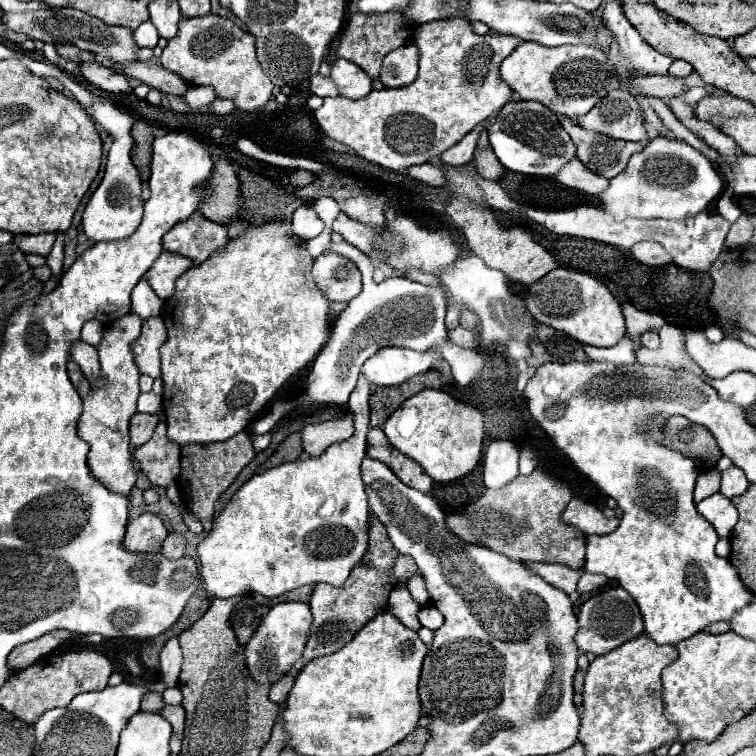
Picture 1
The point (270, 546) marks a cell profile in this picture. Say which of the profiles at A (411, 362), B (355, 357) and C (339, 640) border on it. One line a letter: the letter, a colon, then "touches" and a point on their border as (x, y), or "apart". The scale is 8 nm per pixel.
A: touches (367, 380)
B: touches (353, 389)
C: touches (356, 564)

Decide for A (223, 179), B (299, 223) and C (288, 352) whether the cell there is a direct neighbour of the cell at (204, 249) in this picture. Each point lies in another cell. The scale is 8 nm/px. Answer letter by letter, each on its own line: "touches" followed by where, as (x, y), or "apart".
A: touches (210, 219)
B: apart
C: touches (212, 253)

